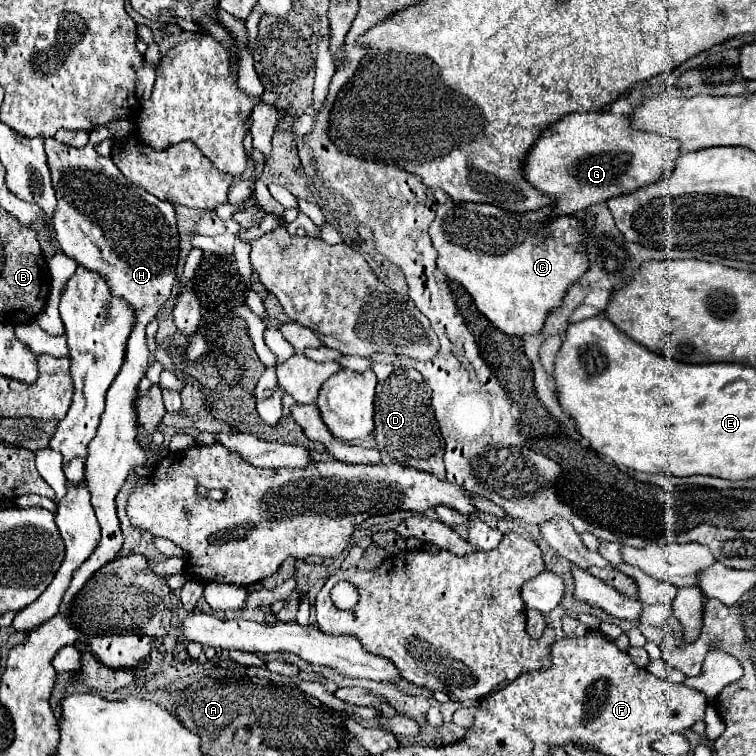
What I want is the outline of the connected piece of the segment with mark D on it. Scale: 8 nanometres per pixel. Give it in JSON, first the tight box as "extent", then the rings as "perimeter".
{"extent":[374,369,446,481],"perimeter":[[[396,369],[388,379],[378,381],[374,397],[374,439],[394,461],[434,473],[442,481],[446,479],[442,463],[444,439],[430,405],[430,389],[416,369]]]}

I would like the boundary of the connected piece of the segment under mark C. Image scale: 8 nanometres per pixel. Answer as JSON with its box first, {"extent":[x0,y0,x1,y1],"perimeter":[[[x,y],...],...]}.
{"extent":[430,199,588,337],"perimeter":[[[448,199],[436,213],[430,225],[430,239],[438,251],[436,267],[452,281],[458,281],[474,299],[478,311],[490,319],[506,335],[522,337],[526,333],[540,333],[550,309],[560,305],[564,291],[584,275],[588,259],[584,255],[584,241],[580,235],[582,223],[570,215],[552,215],[552,207],[530,213],[510,213],[486,203],[456,203]]]}

